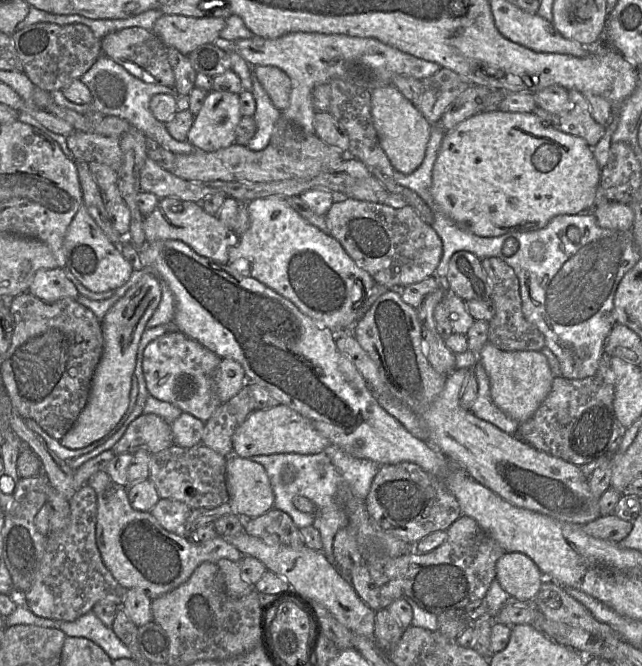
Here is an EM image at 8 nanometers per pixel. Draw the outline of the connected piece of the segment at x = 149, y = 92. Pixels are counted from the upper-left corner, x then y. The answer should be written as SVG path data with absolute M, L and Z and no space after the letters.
M101 54L93 66L80 78L91 92L92 100L87 104L76 104L69 101L62 91L52 91L54 103L82 115L97 111L106 116L116 116L128 121L135 129L141 131L148 141L156 143L158 146L174 153L189 154L195 148L187 141L179 142L175 140L167 131L165 123L158 121L150 111L150 100L156 94L169 94L178 100L181 105L185 105L185 98L180 96L172 87L158 84L145 83L130 74L124 67Z

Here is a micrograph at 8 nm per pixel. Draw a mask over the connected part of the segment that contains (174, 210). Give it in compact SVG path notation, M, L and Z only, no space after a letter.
M164 198L156 209L144 218L147 242L179 240L190 246L197 254L219 264L229 263L229 250L240 241L240 236L226 227L217 216L206 213L198 203L178 198Z

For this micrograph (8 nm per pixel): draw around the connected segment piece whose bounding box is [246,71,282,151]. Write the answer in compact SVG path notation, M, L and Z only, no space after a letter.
M252 71L251 93L256 102L253 119L256 123L256 132L246 147L252 151L260 151L267 147L276 123L281 117L281 111L272 103L269 95L261 86Z

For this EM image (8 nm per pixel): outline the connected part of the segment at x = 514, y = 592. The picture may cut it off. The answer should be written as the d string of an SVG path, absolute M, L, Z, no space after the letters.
M505 552L496 563L496 579L508 595L519 600L534 600L542 572L525 554Z

